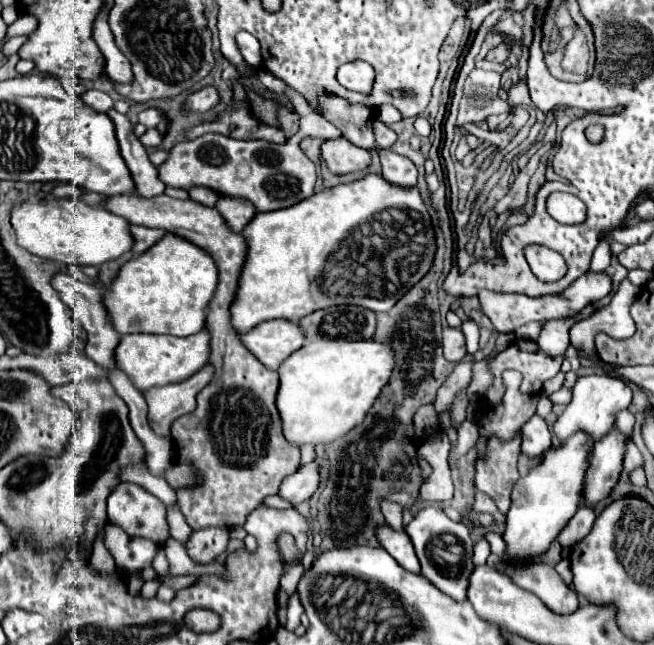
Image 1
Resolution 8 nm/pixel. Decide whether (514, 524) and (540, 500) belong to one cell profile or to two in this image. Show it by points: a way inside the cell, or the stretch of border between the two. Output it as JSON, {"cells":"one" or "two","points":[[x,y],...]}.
{"cells":"one","points":[[529,513]]}

